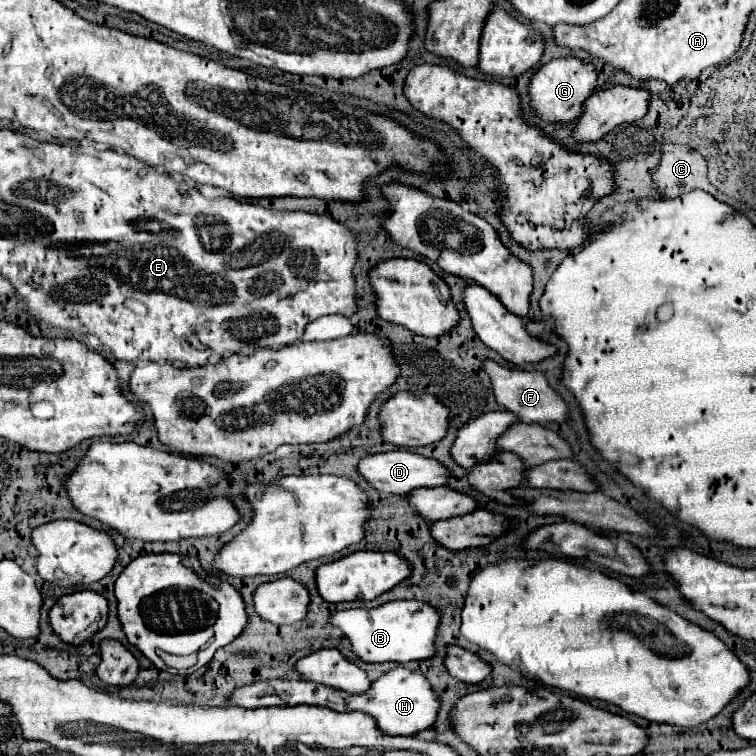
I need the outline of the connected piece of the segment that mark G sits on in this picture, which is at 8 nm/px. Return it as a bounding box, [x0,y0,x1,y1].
[529,56,597,122]

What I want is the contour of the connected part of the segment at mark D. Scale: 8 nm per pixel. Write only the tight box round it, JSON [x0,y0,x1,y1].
[359,450,449,496]

